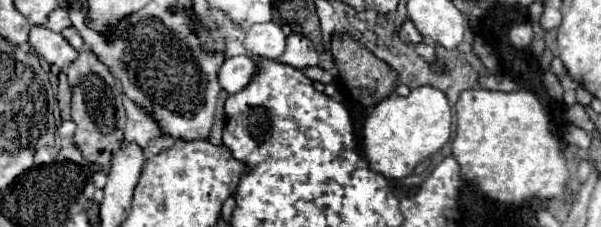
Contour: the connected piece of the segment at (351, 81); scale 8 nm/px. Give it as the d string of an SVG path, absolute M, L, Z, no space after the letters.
M337 35L331 41L331 53L335 57L335 67L339 71L341 81L345 83L345 87L349 89L349 93L365 107L373 107L379 101L383 101L385 97L389 97L395 87L397 87L397 71L393 77L393 69L377 59L371 51L365 49L365 45L361 45L357 39L353 39L351 35Z

